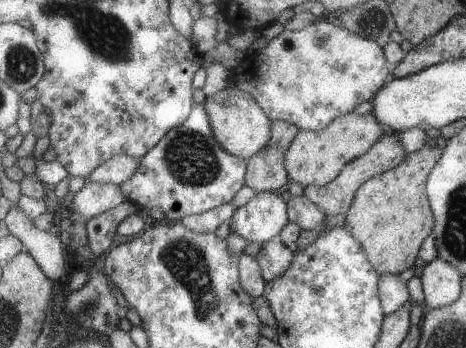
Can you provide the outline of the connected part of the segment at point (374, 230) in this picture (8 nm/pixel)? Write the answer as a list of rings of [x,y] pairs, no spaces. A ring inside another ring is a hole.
[[[427,145],[420,151],[408,154],[400,167],[374,176],[360,188],[356,202],[347,214],[346,226],[361,241],[368,257],[382,275],[401,274],[421,263],[421,249],[435,230],[428,182],[444,154],[444,149]]]

